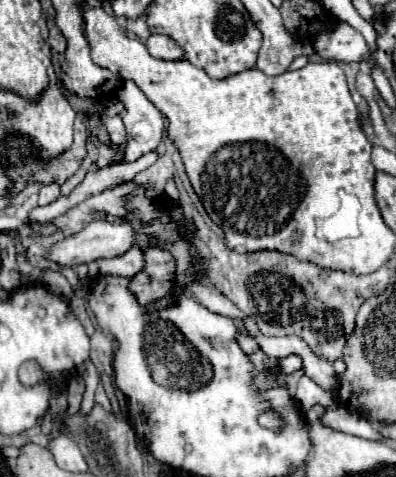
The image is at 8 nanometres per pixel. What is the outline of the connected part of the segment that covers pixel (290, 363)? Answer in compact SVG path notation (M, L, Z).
M288 355L286 359L280 361L280 367L282 367L284 373L292 373L292 371L296 371L296 369L302 367L302 359L298 355Z

